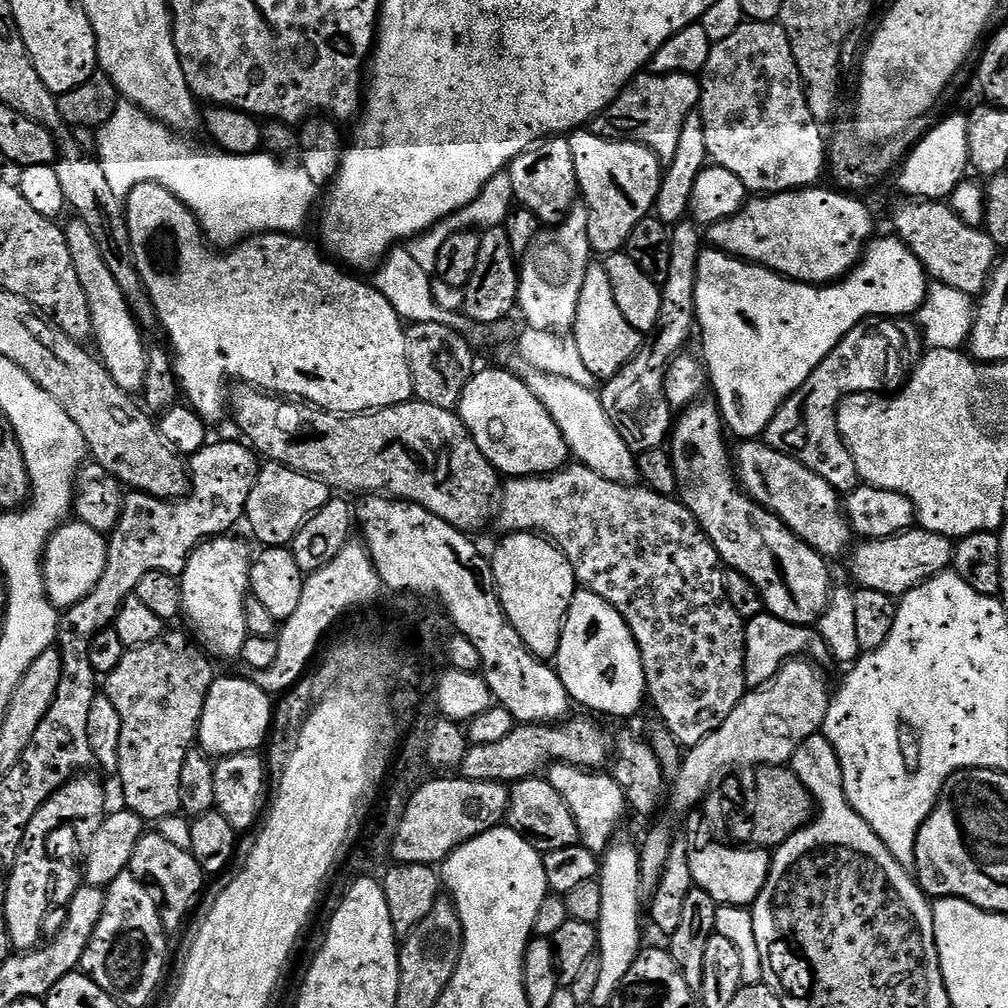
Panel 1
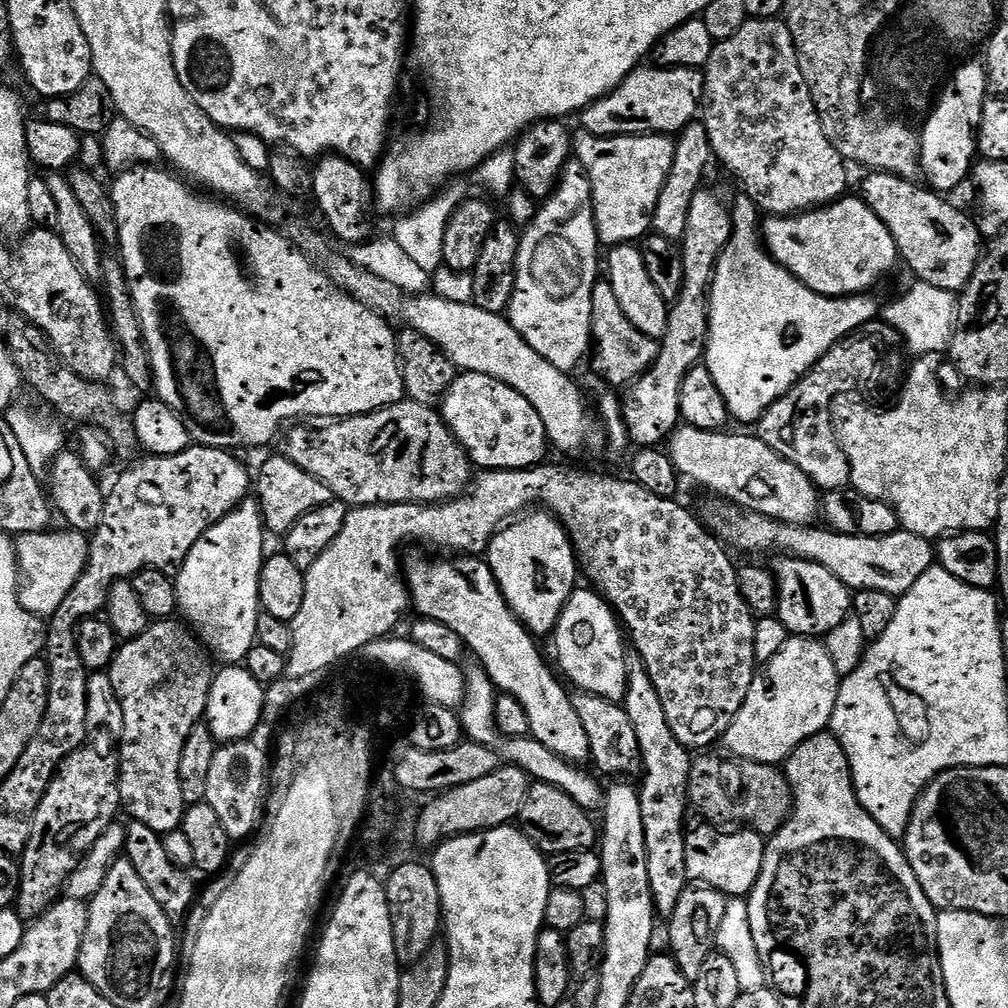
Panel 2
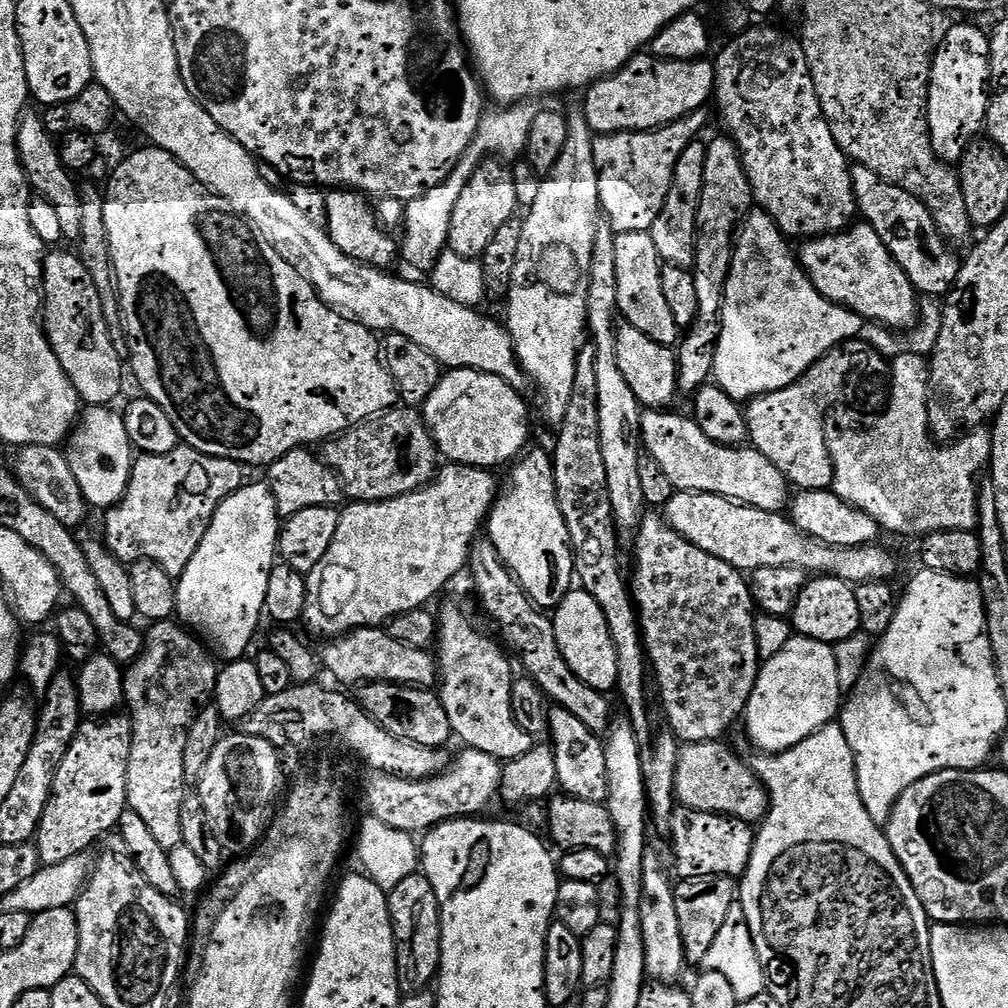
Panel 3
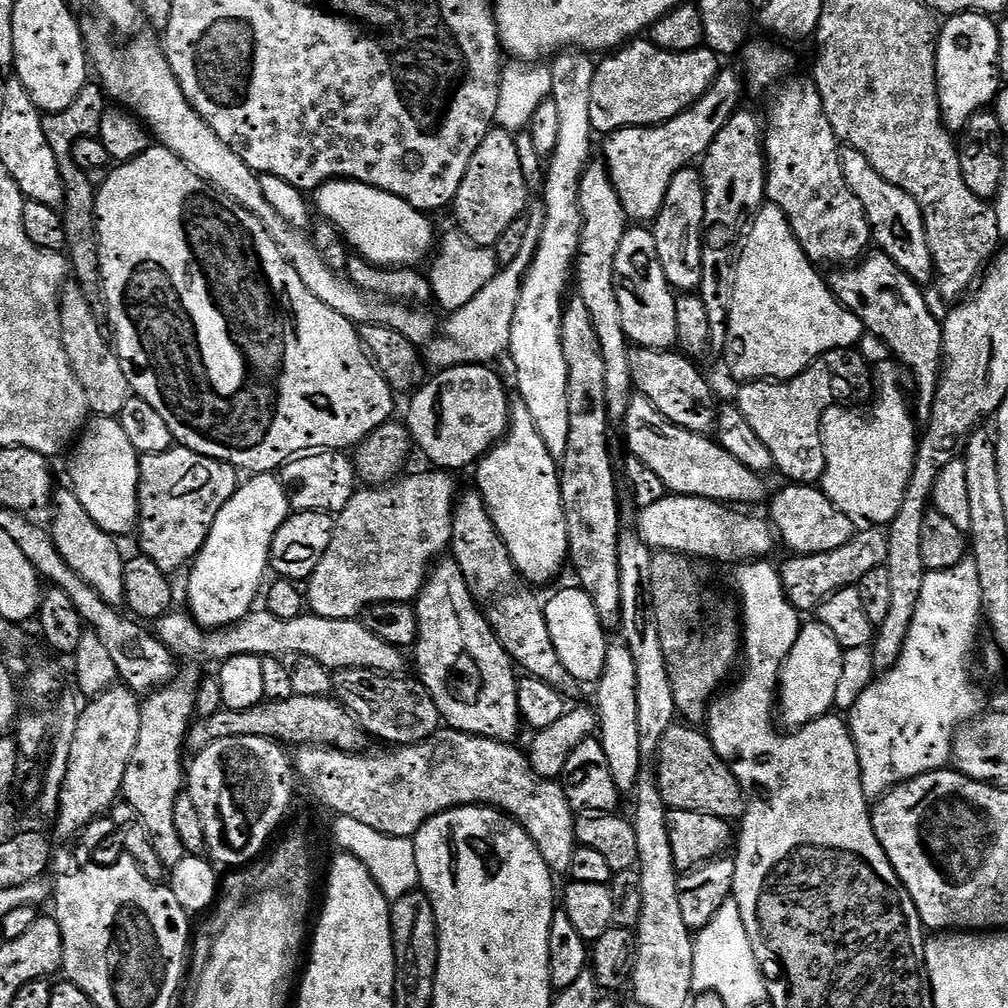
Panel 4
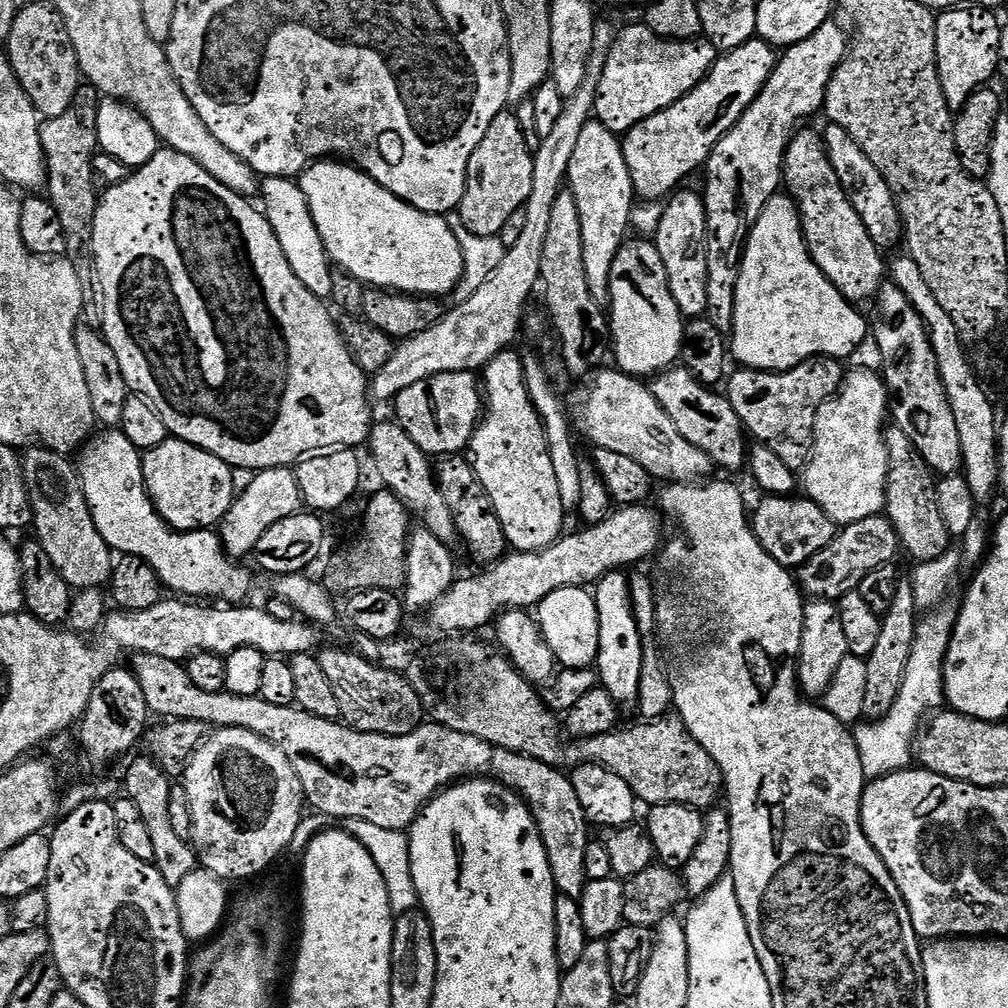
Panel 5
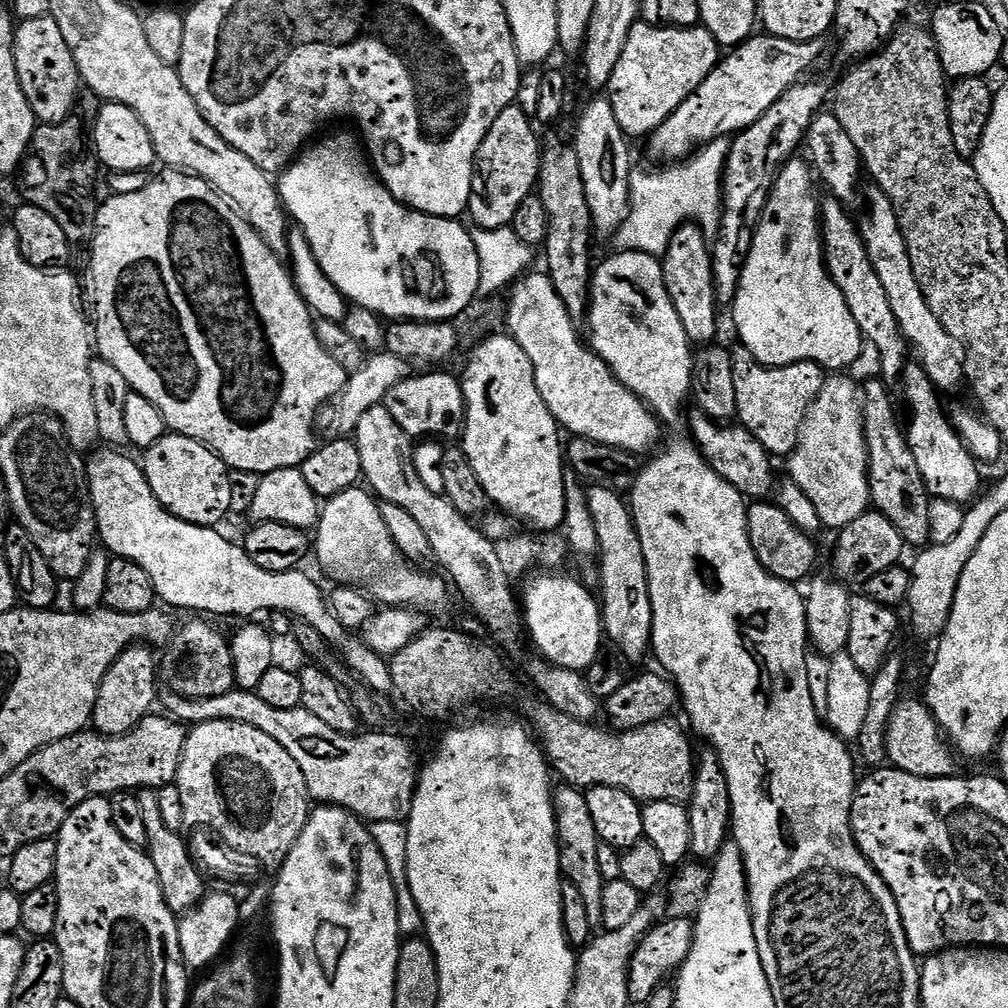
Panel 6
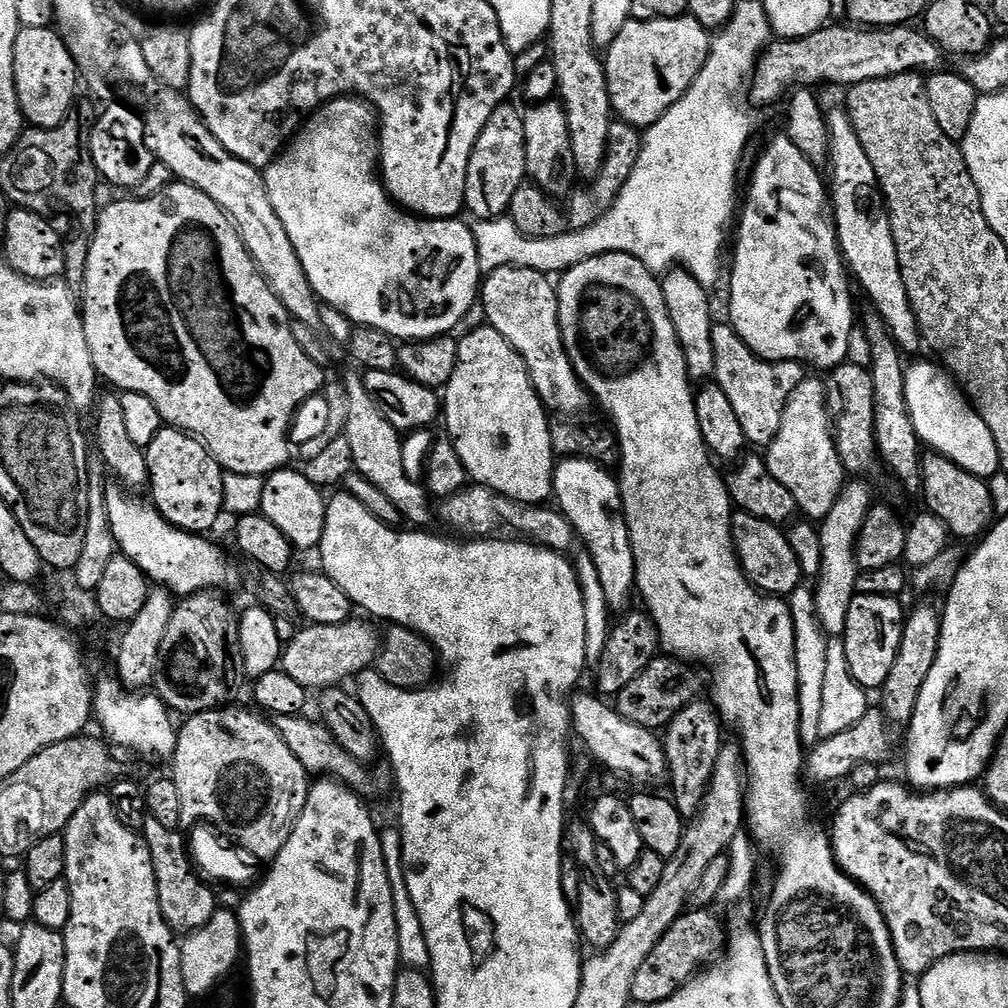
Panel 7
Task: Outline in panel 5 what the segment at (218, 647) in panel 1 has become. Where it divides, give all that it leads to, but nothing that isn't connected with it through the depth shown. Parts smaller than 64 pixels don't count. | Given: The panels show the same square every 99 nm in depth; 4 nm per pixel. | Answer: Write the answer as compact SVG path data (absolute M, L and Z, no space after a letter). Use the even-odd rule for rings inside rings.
M291 467L266 468L255 473L256 476L232 502L232 509L224 515L222 521L222 543L229 557L244 556L255 553L258 538L274 526L274 522L282 522L282 518L290 518L301 511L302 501L296 473Z

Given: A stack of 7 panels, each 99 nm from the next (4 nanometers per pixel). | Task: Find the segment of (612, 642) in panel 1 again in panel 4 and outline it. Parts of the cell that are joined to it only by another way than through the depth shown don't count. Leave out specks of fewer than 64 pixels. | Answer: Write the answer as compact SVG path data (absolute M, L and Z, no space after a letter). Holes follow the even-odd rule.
M579 586L564 588L553 594L544 604L546 622L550 626L550 638L558 642L562 666L570 670L577 678L592 676L598 678L606 666L609 637L606 638L606 629L598 618L598 610L594 610L594 602L580 589Z

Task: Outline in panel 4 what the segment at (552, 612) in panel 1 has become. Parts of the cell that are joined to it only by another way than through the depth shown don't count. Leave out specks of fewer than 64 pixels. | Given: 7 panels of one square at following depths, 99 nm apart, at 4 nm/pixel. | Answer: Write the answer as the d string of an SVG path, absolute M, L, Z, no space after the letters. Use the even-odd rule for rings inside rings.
M518 398L511 401L508 432L500 443L480 457L475 472L475 487L486 502L494 526L498 526L498 534L502 534L502 542L506 542L506 550L510 550L517 573L523 579L525 576L529 585L550 583L563 570L564 564L566 568L569 559L566 514L562 510L558 461L552 457L550 450L546 450L538 429L534 427L534 418L530 418L530 410L526 410L526 402Z

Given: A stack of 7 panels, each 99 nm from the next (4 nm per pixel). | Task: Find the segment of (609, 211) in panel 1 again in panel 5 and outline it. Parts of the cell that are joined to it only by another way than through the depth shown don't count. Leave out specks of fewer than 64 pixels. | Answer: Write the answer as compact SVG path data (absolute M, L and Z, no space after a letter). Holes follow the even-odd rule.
M753 38L748 41L740 48L736 48L732 51L725 51L723 55L717 59L716 63L712 65L711 72L704 77L704 80L697 88L690 90L686 93L683 98L678 102L674 102L670 107L664 111L654 114L650 118L646 118L641 124L636 124L630 129L630 131L623 133L622 143L624 145L624 153L626 154L626 166L630 170L630 178L632 179L632 191L641 201L644 202L660 202L665 198L671 196L674 192L681 187L680 184L684 179L687 178L691 172L699 173L703 169L704 165L707 164L710 154L714 150L714 146L718 146L718 142L724 135L726 135L729 130L731 130L734 125L742 118L742 114L746 114L746 110L754 102L754 98L758 98L758 94L762 90L762 86L766 86L766 82L770 78L770 74L774 70L778 59L777 49L771 44L768 44L767 41L761 38Z

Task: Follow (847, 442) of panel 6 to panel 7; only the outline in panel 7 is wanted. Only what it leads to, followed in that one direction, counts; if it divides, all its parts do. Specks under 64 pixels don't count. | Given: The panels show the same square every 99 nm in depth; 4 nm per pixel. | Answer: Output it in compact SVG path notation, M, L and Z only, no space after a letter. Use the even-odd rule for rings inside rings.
M805 378L797 388L795 388L788 399L788 404L784 407L784 417L782 426L778 430L776 437L771 444L767 445L766 467L769 476L774 477L796 500L797 509L801 513L805 512L807 519L812 522L819 522L834 506L840 493L844 490L846 483L846 469L840 460L840 454L836 449L836 438L833 425L830 423L830 412L828 416L827 404L828 396L824 393L824 384L820 380Z

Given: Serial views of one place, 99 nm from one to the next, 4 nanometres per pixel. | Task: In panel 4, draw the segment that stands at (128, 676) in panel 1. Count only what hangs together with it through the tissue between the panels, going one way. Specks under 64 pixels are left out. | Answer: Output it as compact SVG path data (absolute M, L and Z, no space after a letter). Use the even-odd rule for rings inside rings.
M181 671L171 684L143 697L142 730L138 730L138 746L134 746L130 766L126 766L122 789L123 799L138 810L138 818L150 834L150 843L168 870L178 866L186 854L174 827L174 802L178 802L186 784L186 741L196 716L196 689L201 679L201 673Z

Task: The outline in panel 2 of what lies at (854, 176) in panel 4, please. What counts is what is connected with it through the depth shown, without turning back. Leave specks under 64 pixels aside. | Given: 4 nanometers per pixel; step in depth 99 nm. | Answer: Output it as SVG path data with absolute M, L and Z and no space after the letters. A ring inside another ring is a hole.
M872 172L864 180L864 192L862 191L862 199L867 202L870 206L870 210L874 210L874 214L878 214L878 218L882 218L882 222L886 222L886 230L890 230L890 234L894 238L894 242L898 246L900 251L901 261L906 265L908 263L908 268L913 272L915 279L922 283L929 283L932 287L937 287L940 290L948 291L953 294L959 294L964 291L964 287L970 282L970 278L974 274L974 270L978 265L980 265L980 257L982 255L982 244L980 248L980 243L982 243L982 237L978 226L976 225L975 219L971 215L968 216L964 212L959 212L954 205L951 204L951 199L945 198L939 192L933 192L931 188L927 186L921 186L919 188L919 183L916 180L904 180L901 176L895 176L892 172Z

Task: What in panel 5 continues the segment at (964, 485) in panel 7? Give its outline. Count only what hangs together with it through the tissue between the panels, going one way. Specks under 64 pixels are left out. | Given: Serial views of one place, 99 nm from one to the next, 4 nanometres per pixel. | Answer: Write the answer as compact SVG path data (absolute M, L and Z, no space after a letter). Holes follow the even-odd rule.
M891 282L881 284L879 292L877 292L874 297L874 303L871 307L872 306L872 316L870 315L870 336L876 340L878 349L882 350L882 362L884 363L882 369L882 379L891 396L890 416L894 421L895 427L900 428L902 430L902 434L906 434L906 438L910 438L910 442L914 442L914 446L918 450L918 454L922 454L922 458L926 461L929 469L931 469L933 473L939 474L941 477L959 473L962 465L960 463L960 443L958 442L958 422L954 422L954 410L948 401L946 386L942 386L942 374L938 374L938 358L934 354L934 346L928 337L928 327L922 322L918 312L910 306L910 302L906 296L902 294L902 290L898 290L895 284Z

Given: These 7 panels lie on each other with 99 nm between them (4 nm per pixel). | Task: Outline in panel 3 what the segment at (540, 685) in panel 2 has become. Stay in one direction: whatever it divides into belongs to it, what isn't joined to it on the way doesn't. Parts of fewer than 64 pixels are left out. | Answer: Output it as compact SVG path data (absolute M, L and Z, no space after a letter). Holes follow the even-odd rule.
M553 707L549 711L548 722L550 737L552 736L550 747L556 759L559 787L574 798L582 798L586 802L605 803L608 798L605 741L597 733L586 730L586 726L582 726L582 722L578 722L578 718L574 718L574 714L570 714L570 710L565 708Z

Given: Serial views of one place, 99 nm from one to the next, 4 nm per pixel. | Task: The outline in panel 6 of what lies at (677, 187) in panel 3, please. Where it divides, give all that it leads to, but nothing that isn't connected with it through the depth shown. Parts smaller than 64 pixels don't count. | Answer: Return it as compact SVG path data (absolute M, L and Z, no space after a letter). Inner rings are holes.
M689 222L682 225L670 238L668 249L662 257L662 263L670 302L674 302L674 310L678 310L678 318L686 330L689 341L696 346L707 346L713 343L717 339L716 311L718 311L718 305L709 237L694 223Z

